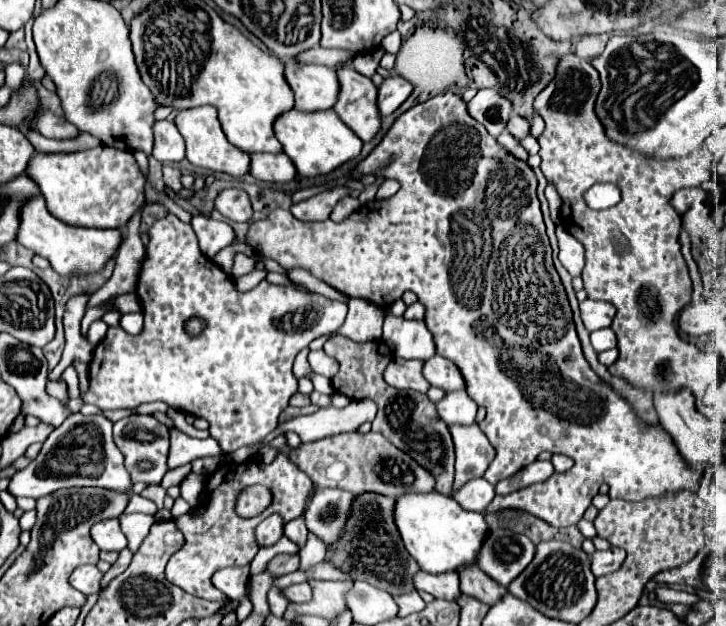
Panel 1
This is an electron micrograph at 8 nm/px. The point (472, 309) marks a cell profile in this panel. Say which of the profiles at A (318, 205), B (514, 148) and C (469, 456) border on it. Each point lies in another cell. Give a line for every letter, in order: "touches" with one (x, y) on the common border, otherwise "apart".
A: touches (306, 221)
B: touches (514, 156)
C: touches (492, 447)

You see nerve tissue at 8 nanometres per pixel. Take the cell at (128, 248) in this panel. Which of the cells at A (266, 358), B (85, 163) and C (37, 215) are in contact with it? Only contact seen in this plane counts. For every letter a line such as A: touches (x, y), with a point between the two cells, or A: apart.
A: touches (139, 269)
B: touches (132, 216)
C: touches (120, 244)

